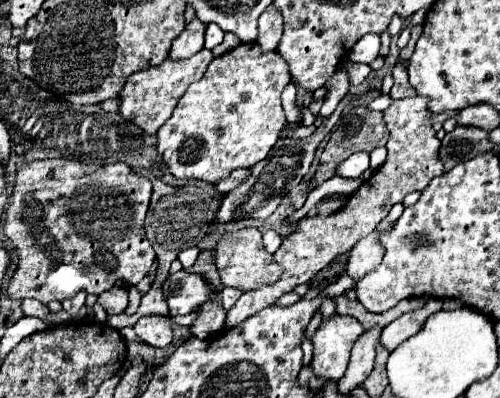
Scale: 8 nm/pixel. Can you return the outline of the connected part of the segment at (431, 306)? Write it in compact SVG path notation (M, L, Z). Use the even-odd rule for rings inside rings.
M429 299L425 303L425 307L397 317L393 323L389 323L383 329L383 333L381 333L381 345L387 351L397 349L403 341L407 341L411 335L415 335L421 329L421 325L425 323L425 319L431 313L435 313L435 311L441 311L441 299Z

